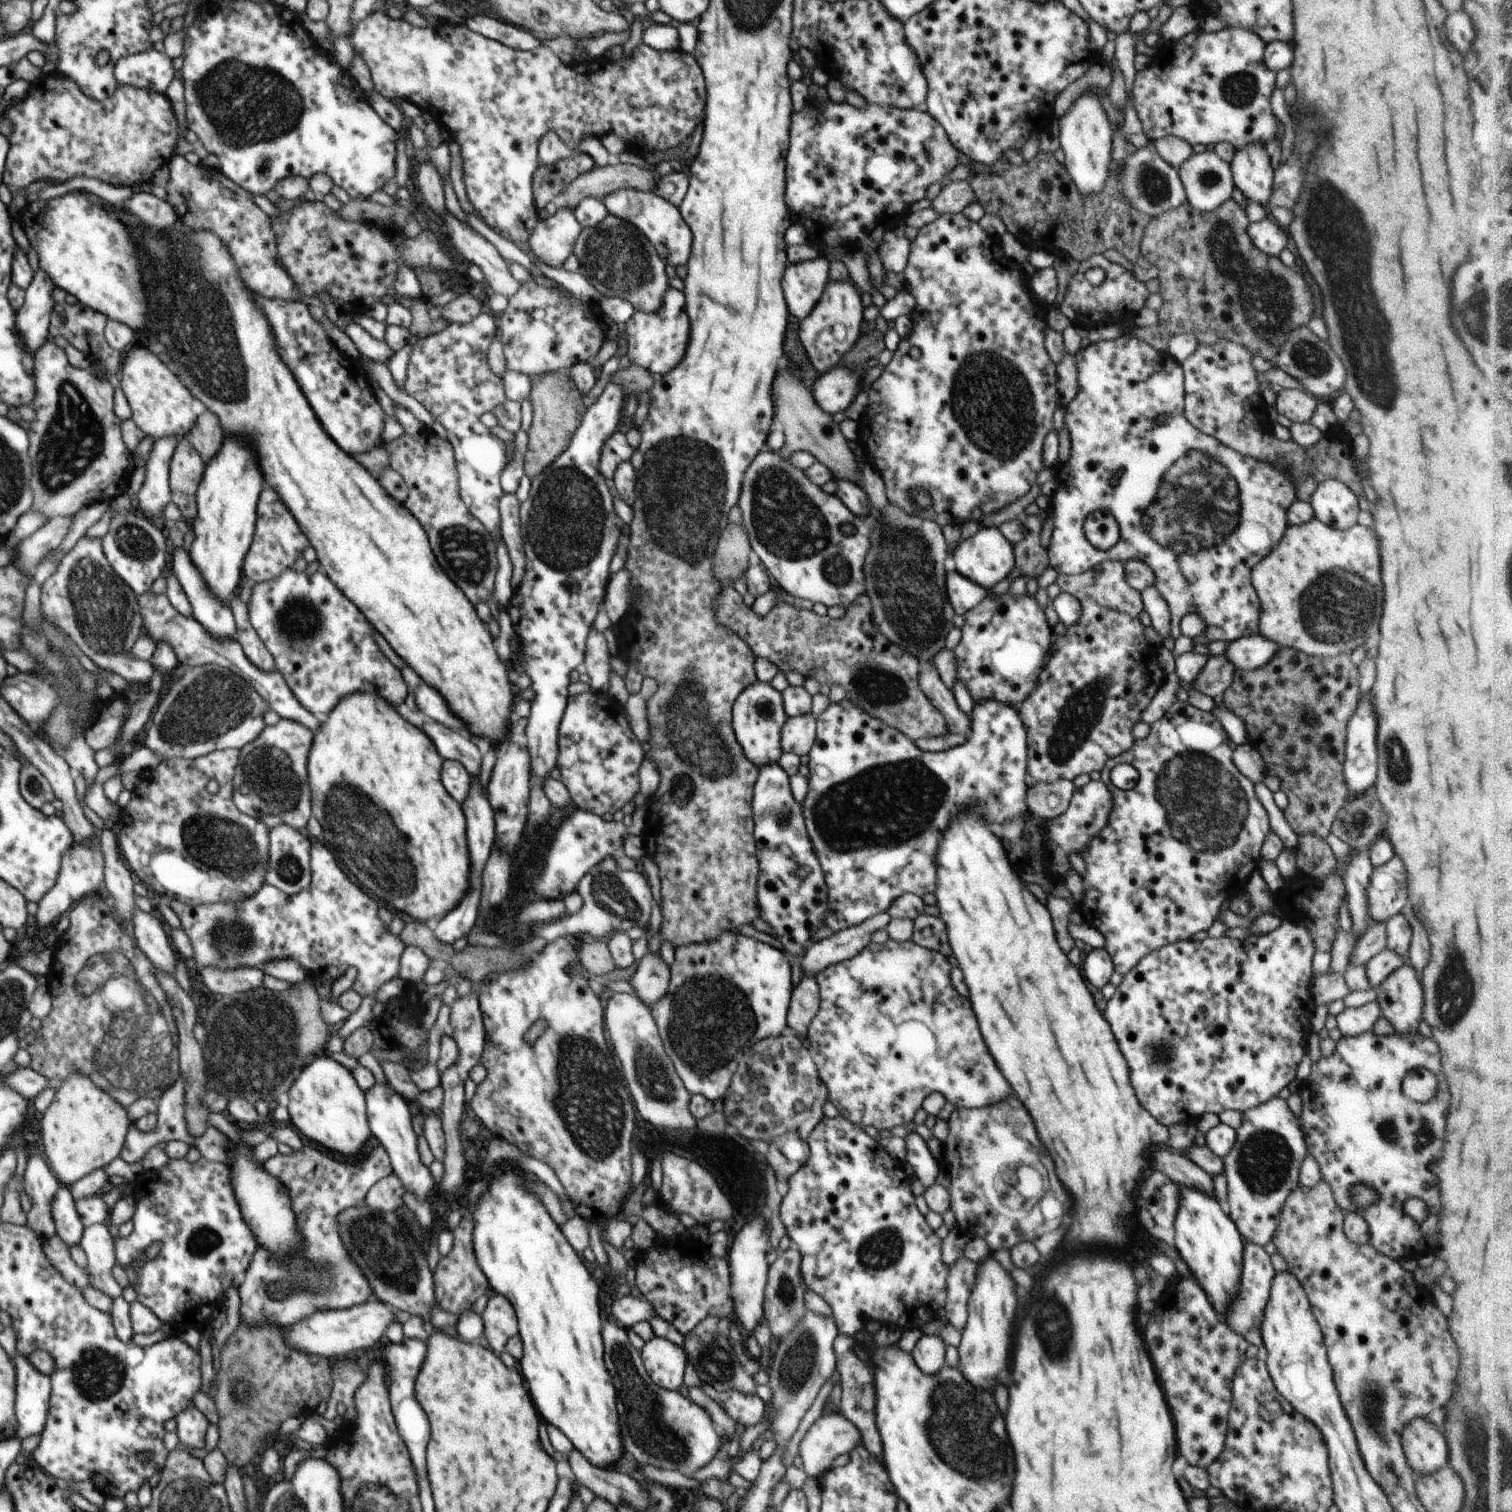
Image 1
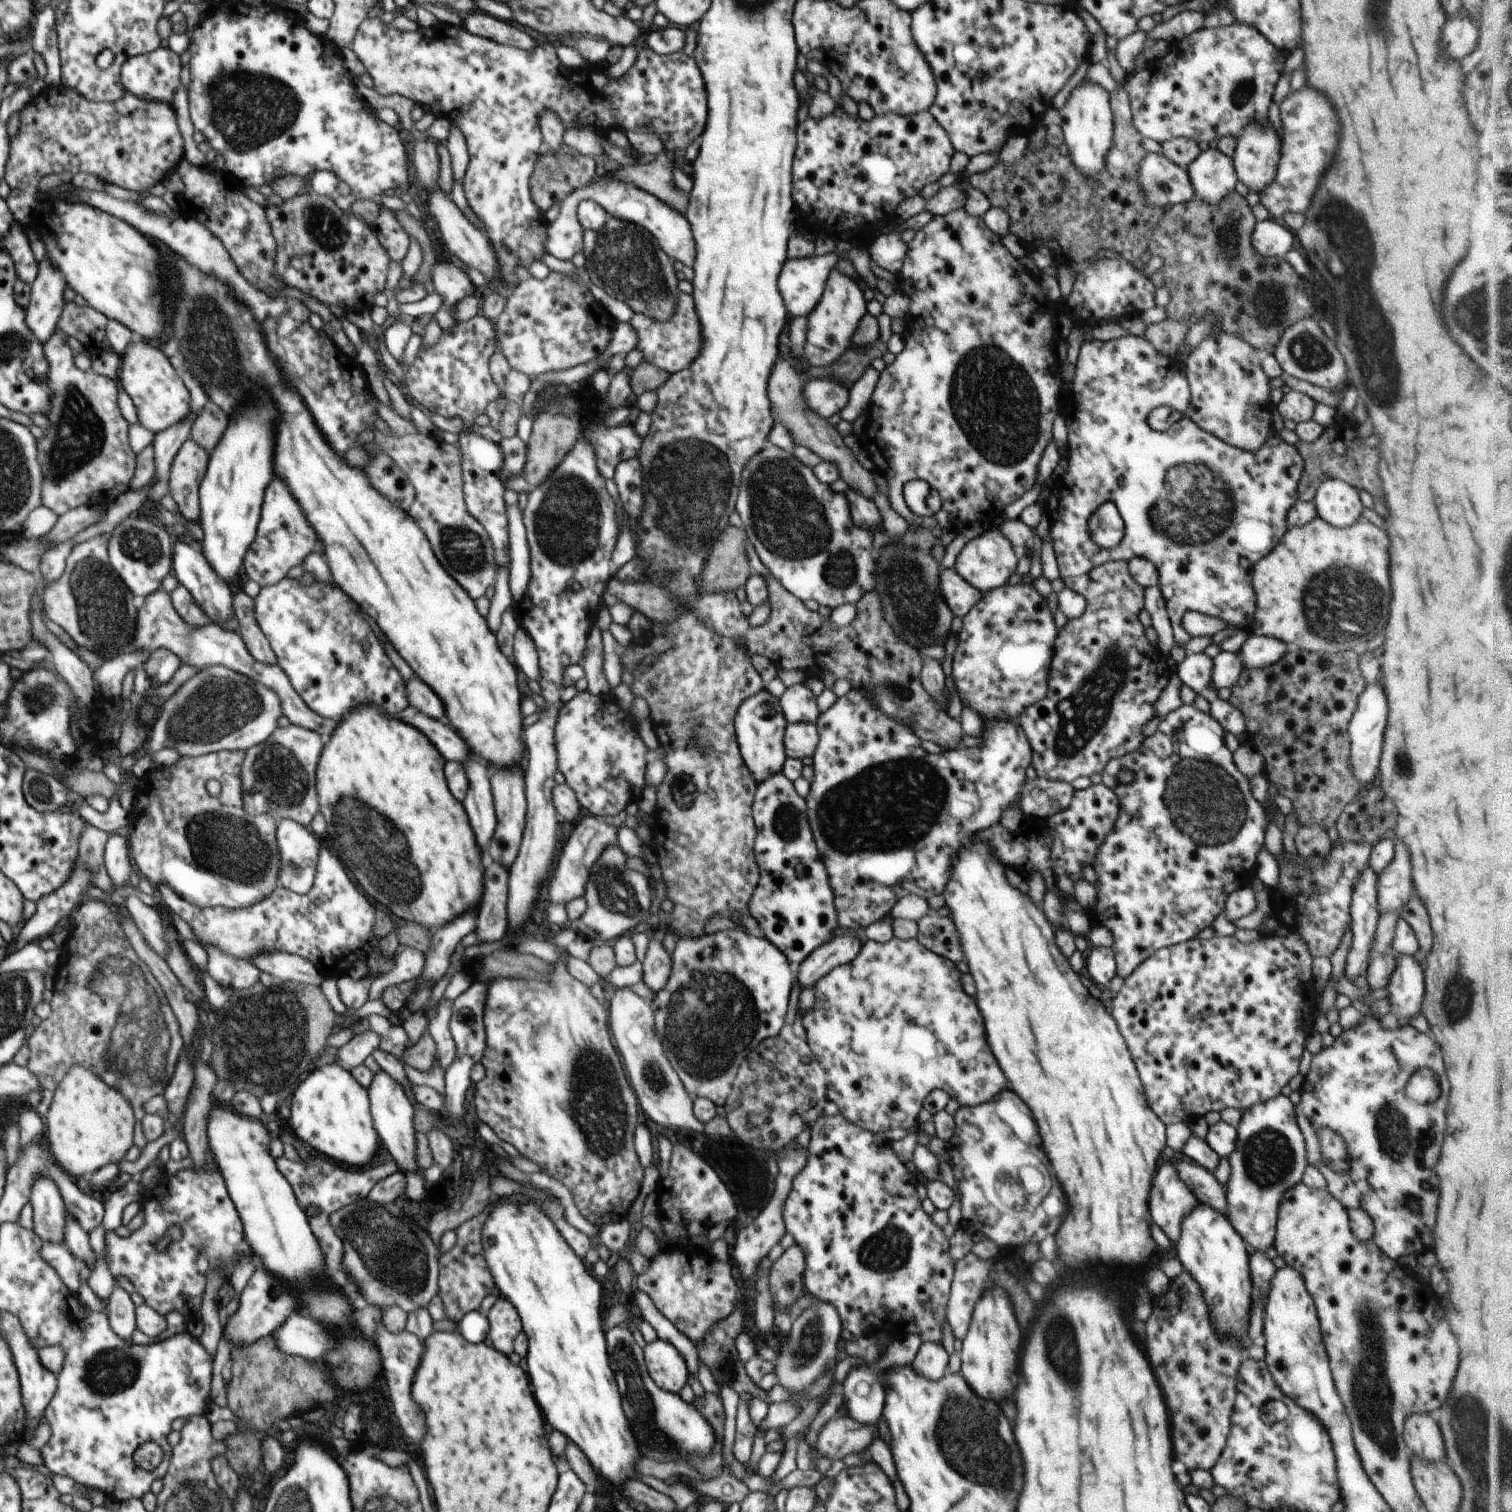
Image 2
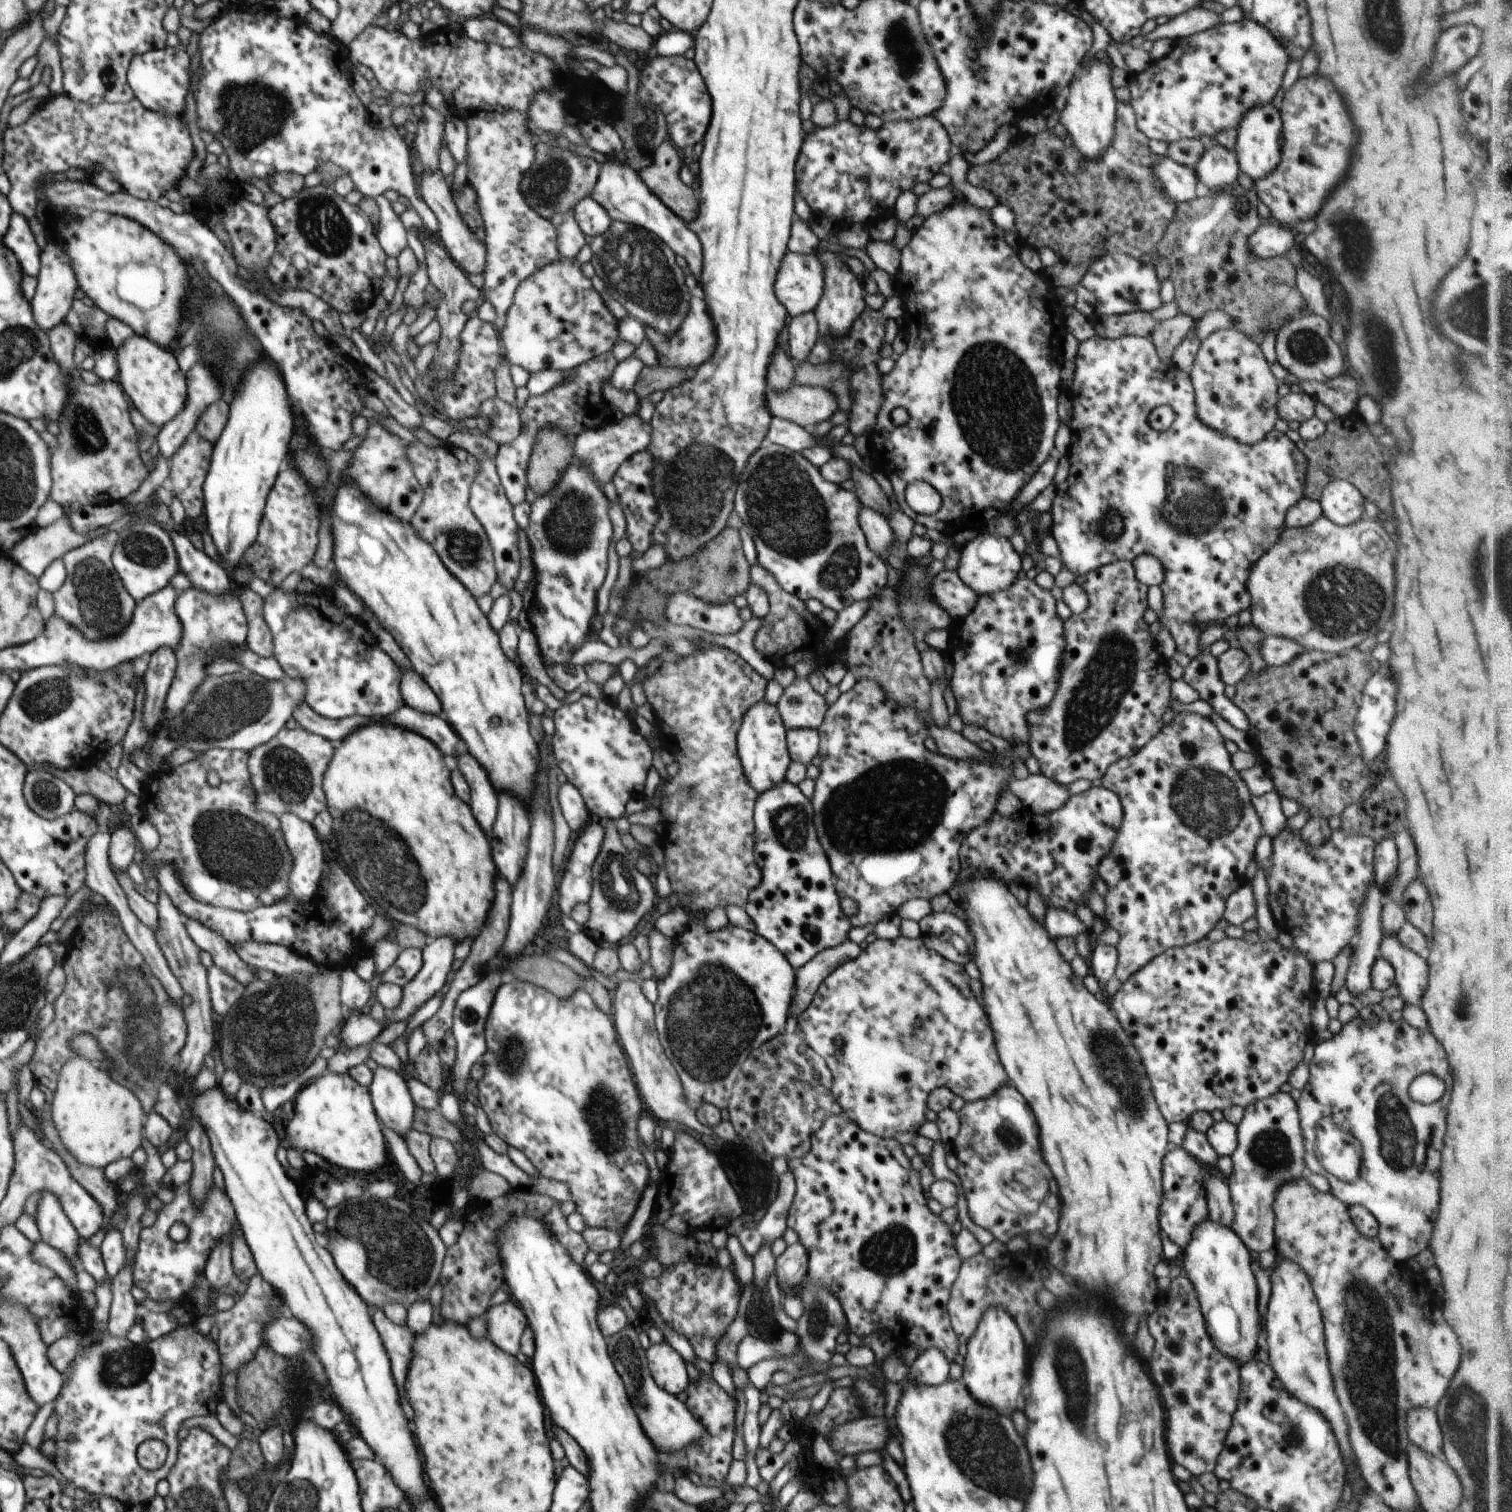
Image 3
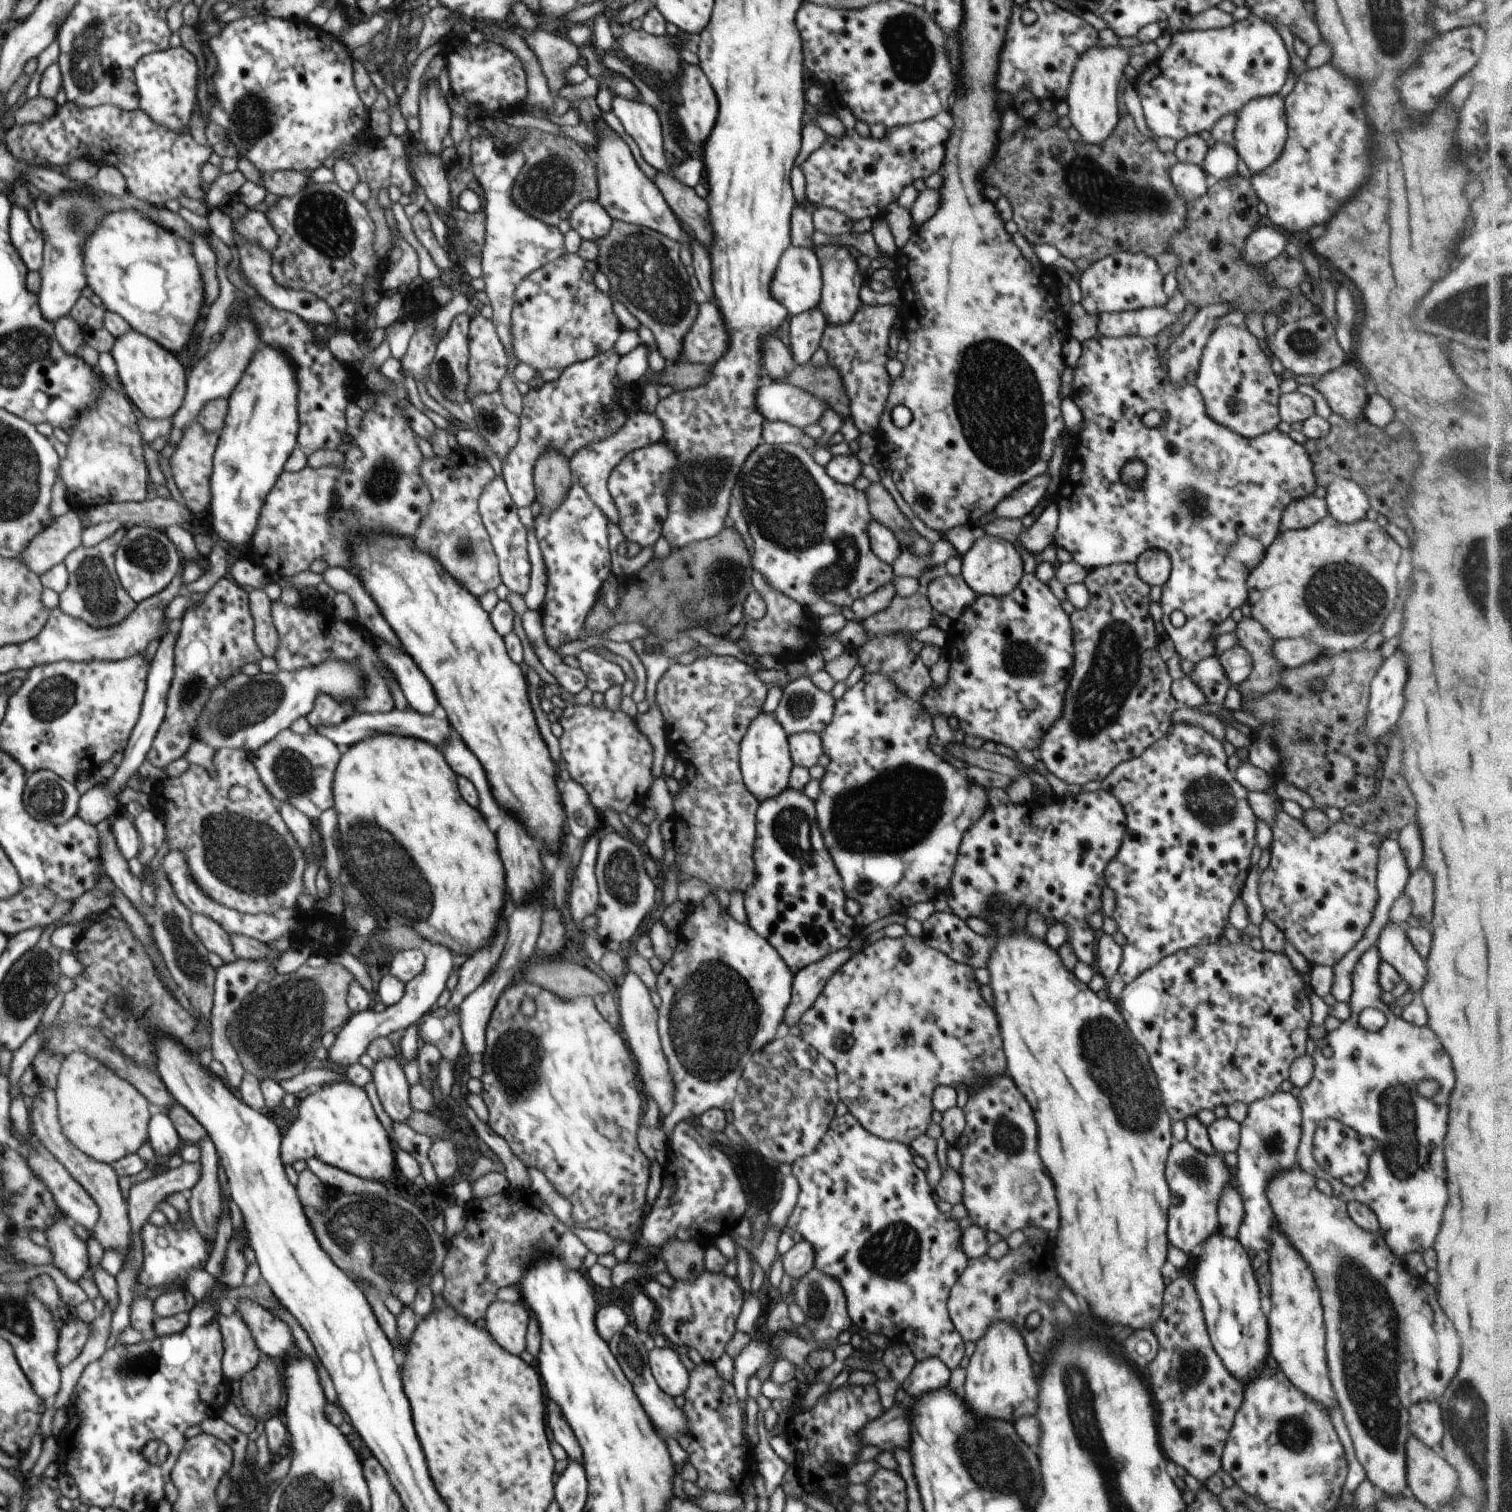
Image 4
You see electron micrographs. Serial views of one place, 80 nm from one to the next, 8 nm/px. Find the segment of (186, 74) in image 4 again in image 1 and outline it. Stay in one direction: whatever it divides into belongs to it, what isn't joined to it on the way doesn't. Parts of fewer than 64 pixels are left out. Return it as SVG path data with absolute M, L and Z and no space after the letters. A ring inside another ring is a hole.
M154 48L144 52L130 52L128 57L118 59L114 65L114 73L120 85L130 85L137 89L146 89L160 94L166 92L168 84L174 78L174 68L172 68L170 56L164 52L158 52Z

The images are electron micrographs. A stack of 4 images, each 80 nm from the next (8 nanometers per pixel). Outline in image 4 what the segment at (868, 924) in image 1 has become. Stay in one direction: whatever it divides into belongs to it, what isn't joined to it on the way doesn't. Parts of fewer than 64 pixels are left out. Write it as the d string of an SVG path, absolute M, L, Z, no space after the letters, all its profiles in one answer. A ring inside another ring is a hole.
M842 949L825 956L817 963L805 966L793 978L791 1001L784 1011L783 1022L789 1027L799 1024L802 1015L821 995L828 979L852 956L850 949Z

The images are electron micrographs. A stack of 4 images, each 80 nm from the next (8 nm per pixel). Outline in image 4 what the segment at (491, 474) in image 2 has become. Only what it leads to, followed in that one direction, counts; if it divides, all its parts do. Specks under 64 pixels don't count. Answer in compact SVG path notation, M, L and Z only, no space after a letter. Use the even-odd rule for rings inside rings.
M495 476L490 484L484 487L479 498L478 508L498 557L501 582L513 593L524 596L530 588L530 559L528 559L528 550L526 549L528 546L526 534L528 532L516 513L518 507L514 504L502 477Z

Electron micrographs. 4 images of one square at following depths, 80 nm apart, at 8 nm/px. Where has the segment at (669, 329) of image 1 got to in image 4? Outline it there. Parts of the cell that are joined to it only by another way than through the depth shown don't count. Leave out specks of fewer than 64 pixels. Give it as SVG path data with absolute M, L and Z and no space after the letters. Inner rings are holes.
M702 302L698 320L683 340L681 356L677 362L713 365L728 352L728 332L724 318L716 304Z

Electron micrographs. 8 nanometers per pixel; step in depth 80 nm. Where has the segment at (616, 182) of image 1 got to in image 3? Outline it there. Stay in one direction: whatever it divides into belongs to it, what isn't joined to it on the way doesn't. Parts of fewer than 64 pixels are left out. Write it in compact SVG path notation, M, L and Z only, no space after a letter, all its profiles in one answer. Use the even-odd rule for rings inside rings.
M668 137L659 145L657 156L654 158L653 163L650 163L644 170L640 170L639 175L641 179L649 186L649 189L668 207L676 216L680 216L684 222L692 222L692 218L696 220L698 216L698 198L696 192L686 186L680 180L679 170L681 165L684 164L685 159L682 156L681 150L673 145Z

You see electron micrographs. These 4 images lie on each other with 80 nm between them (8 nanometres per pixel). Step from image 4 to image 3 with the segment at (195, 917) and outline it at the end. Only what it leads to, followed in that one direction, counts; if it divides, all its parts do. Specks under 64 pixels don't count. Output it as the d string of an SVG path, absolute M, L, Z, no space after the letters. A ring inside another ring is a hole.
M196 919L186 920L186 928L191 939L212 955L214 965L230 973L239 983L249 985L256 979L254 968L248 966L235 948L218 932Z

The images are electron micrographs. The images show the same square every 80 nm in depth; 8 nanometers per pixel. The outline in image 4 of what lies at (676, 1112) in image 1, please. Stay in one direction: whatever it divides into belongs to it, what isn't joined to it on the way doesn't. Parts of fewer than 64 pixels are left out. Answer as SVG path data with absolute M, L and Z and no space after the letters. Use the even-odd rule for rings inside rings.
M627 970L618 984L620 995L621 1034L631 1050L638 1070L638 1080L650 1100L656 1101L662 1116L670 1114L675 1106L675 1084L672 1080L669 1064L661 1047L657 1020L659 1012L650 999L650 989L635 973Z

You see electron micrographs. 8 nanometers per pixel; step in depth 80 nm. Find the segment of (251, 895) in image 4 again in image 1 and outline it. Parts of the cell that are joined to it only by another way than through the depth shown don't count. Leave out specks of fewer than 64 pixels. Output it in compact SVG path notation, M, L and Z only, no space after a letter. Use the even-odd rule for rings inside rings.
M222 749L221 751L212 751L201 757L193 759L185 759L176 757L173 759L164 759L156 768L150 780L139 778L138 784L131 792L131 801L127 806L119 811L119 825L116 831L118 846L123 860L128 862L130 870L141 878L143 884L148 887L151 892L158 892L162 897L188 903L192 906L200 906L214 903L239 903L250 899L256 891L259 891L265 884L265 876L268 872L269 863L269 844L270 837L269 826L262 820L250 815L244 814L233 801L233 779L235 778L236 769L240 762L241 754L238 749ZM215 779L220 784L220 790L216 795L212 795L206 791L208 781Z

